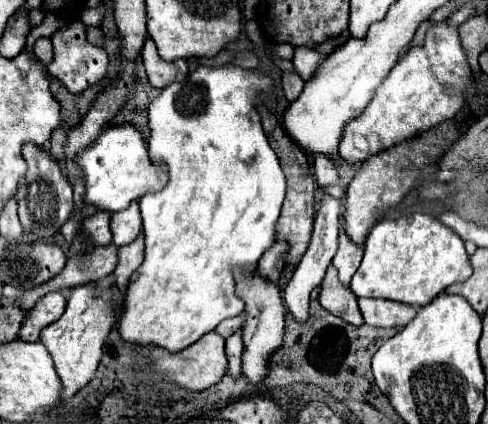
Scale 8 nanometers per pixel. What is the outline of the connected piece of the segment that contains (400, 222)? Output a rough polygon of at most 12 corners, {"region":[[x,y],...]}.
{"region":[[426,213],[370,229],[356,297],[422,307],[472,275]]}

